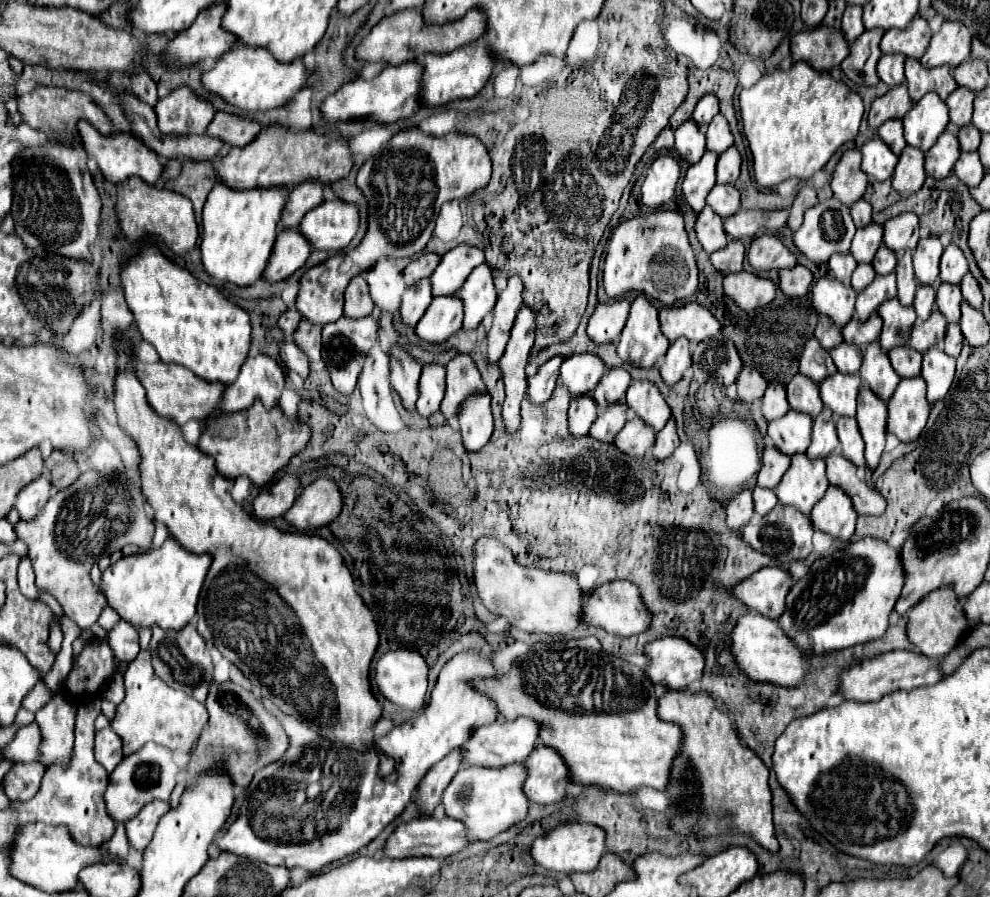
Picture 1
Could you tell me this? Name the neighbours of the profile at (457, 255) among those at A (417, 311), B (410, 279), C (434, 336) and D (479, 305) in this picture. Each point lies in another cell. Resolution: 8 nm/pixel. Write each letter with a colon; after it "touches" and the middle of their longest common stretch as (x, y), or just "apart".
A: touches (430, 287)
B: touches (435, 267)
C: touches (443, 295)
D: touches (468, 276)

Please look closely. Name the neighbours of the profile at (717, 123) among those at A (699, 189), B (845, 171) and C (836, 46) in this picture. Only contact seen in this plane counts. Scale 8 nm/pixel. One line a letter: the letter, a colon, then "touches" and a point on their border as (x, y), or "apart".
A: touches (712, 152)
B: apart
C: apart

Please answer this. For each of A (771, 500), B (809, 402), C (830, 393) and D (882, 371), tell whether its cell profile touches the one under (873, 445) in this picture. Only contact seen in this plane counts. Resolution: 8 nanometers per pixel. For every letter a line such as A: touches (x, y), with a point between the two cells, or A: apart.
A: apart
B: apart
C: touches (856, 400)
D: touches (874, 392)

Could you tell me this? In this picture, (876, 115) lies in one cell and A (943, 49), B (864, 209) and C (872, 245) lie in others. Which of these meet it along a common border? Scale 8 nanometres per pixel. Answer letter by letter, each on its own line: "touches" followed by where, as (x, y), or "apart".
A: apart
B: apart
C: apart

